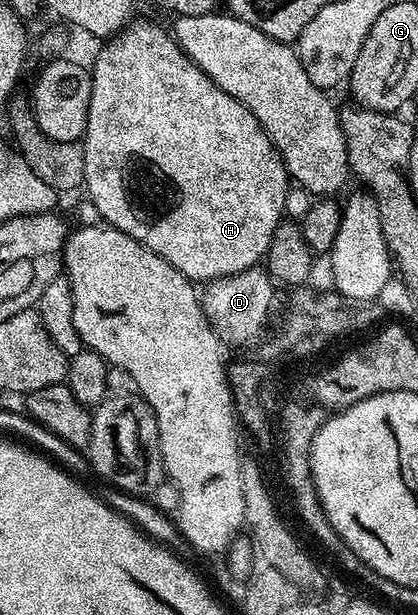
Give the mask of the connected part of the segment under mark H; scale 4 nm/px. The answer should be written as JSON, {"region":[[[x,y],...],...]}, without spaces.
{"region":[[[135,19],[103,44],[106,45],[99,50],[98,57],[90,68],[92,98],[88,106],[86,135],[81,141],[84,150],[85,195],[96,204],[109,227],[136,238],[148,250],[160,254],[164,262],[183,272],[192,282],[219,280],[221,276],[231,276],[255,267],[270,248],[272,234],[276,234],[276,226],[283,223],[288,177],[284,162],[278,156],[274,143],[268,138],[260,122],[256,122],[252,110],[248,110],[248,106],[232,98],[232,94],[220,90],[220,86],[216,86],[216,82],[212,82],[212,78],[208,78],[208,74],[200,70],[200,66],[196,66],[186,57],[173,35],[150,20]]]}

